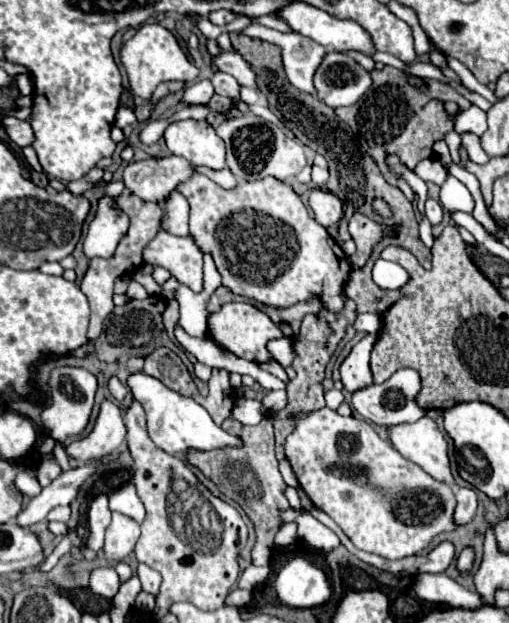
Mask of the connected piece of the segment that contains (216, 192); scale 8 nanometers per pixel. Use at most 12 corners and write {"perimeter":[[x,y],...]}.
{"perimeter":[[286,181],[178,183],[232,293],[338,311],[350,263]]}

